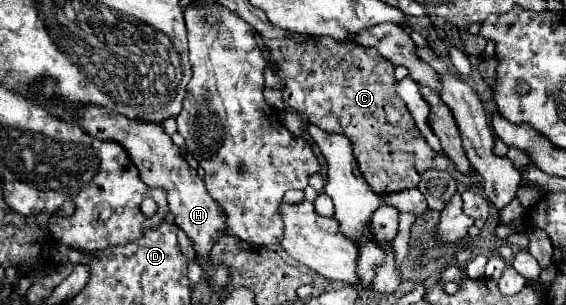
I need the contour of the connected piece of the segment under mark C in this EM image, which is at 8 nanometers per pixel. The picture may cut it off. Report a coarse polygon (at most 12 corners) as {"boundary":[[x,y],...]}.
{"boundary":[[265,40],[287,106],[351,140],[375,194],[459,174],[375,48]]}

